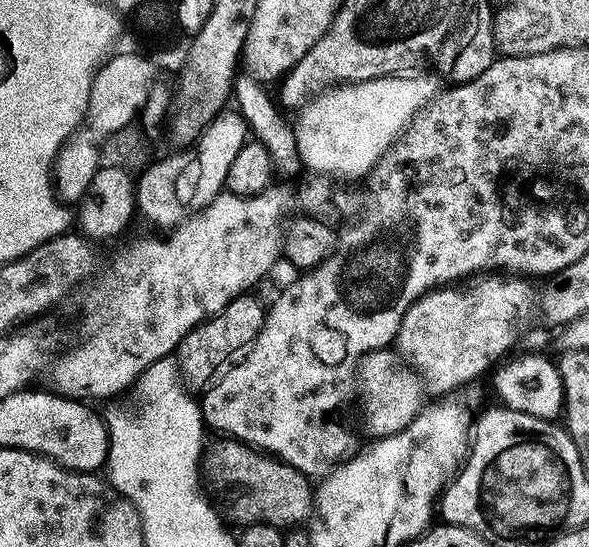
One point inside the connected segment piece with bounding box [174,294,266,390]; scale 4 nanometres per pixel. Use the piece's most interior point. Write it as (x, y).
(206, 349)

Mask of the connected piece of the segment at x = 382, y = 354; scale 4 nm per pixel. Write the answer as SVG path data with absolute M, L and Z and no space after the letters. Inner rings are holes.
M391 347L367 352L356 365L355 379L360 380L360 416L369 437L393 436L410 422L426 406L426 389L417 372L412 371Z

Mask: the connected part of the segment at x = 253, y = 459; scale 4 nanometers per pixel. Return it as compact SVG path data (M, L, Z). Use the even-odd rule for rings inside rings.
M216 438L210 444L203 453L202 464L205 469L208 467L212 471L212 488L216 491L217 500L215 503L229 521L232 519L239 526L269 524L287 530L303 525L313 515L313 481L294 470L294 466L240 440Z

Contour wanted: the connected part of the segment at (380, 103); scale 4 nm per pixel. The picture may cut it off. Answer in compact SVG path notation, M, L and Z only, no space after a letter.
M424 74L383 76L377 80L359 80L356 84L338 84L312 97L299 109L297 116L300 117L294 120L301 165L305 169L313 168L324 178L337 176L340 180L356 180L359 176L367 177L380 157L387 154L389 146L399 140L415 116L438 94L437 77L420 75Z

